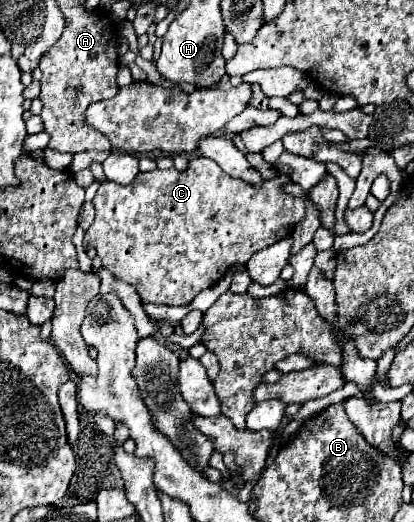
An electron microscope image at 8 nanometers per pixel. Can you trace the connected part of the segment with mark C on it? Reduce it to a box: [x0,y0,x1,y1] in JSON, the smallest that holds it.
[84,157,306,305]

